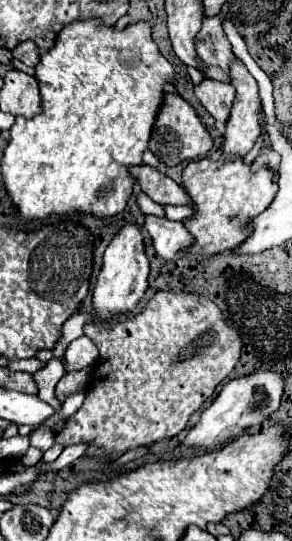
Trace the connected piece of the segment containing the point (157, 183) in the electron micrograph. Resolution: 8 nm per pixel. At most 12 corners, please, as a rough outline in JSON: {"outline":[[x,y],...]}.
{"outline":[[150,166],[130,170],[156,204],[190,204],[180,184]]}

